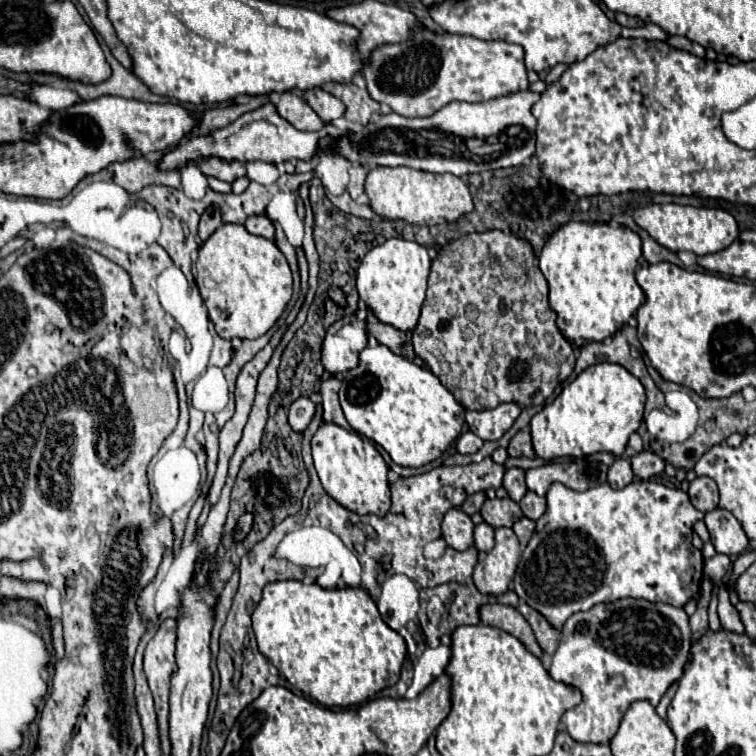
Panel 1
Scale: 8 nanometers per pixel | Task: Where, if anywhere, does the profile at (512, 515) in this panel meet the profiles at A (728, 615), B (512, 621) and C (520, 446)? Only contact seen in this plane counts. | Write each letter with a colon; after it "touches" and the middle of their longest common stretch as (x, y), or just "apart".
A: apart
B: apart
C: apart

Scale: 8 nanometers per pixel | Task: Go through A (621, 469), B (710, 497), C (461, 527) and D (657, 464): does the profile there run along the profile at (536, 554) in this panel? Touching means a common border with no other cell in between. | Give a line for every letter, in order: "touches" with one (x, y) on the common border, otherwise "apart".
A: touches (619, 487)
B: touches (693, 505)
C: apart
D: touches (647, 479)

